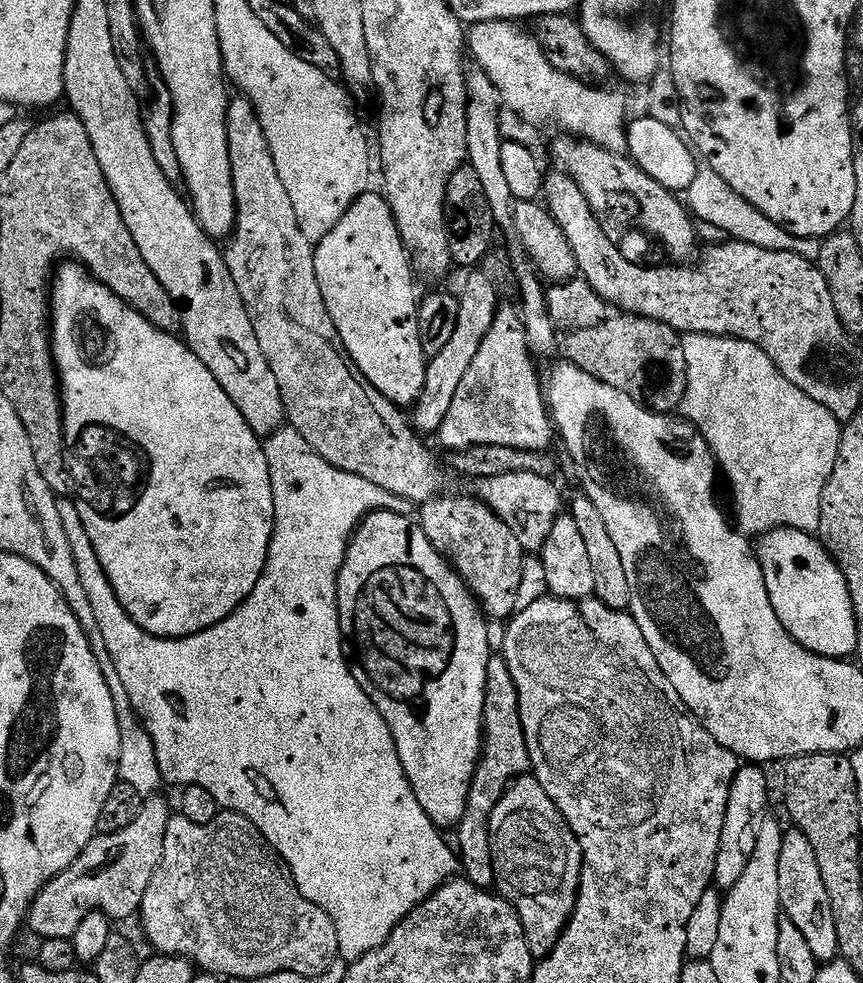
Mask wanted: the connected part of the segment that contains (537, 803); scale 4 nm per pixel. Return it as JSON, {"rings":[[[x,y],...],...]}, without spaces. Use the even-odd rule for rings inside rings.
{"rings":[[[531,774],[521,776],[506,790],[490,818],[488,833],[492,847],[492,865],[496,875],[495,891],[514,906],[522,922],[522,930],[526,934],[526,946],[530,946],[533,961],[539,962],[554,950],[576,905],[576,895],[580,889],[580,871],[584,865],[580,840],[562,818],[558,806],[554,806],[550,794],[542,790],[542,786]]]}

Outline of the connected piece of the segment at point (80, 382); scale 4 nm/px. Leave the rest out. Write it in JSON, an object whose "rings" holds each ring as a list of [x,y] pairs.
{"rings":[[[79,262],[61,263],[54,273],[50,285],[50,331],[52,357],[56,359],[56,370],[60,377],[60,402],[64,406],[64,443],[71,455],[73,452],[88,467],[84,472],[88,485],[85,488],[84,485],[77,487],[76,490],[78,514],[82,514],[82,526],[86,526],[86,534],[90,534],[90,542],[94,542],[98,562],[102,562],[102,570],[110,586],[114,586],[118,602],[122,602],[126,614],[130,614],[130,618],[134,618],[142,630],[167,640],[182,640],[218,626],[218,622],[234,614],[234,610],[238,610],[238,606],[242,606],[244,599],[252,593],[254,586],[258,586],[258,578],[262,578],[268,561],[276,511],[270,466],[266,462],[261,437],[250,430],[238,406],[234,406],[226,390],[218,386],[218,378],[206,370],[202,358],[188,349],[187,343],[179,335],[155,328],[141,312],[135,312],[122,298],[94,279],[91,272]]]}

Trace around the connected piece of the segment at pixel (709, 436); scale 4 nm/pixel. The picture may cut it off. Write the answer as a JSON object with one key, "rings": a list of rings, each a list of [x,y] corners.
{"rings":[[[688,334],[683,337],[684,349],[686,350],[686,394],[682,405],[683,419],[689,420],[695,428],[700,431],[702,438],[710,446],[719,471],[728,475],[728,480],[732,483],[732,496],[736,499],[736,520],[734,524],[743,535],[749,538],[759,538],[766,532],[772,532],[776,528],[793,528],[799,532],[809,534],[815,533],[820,526],[820,507],[822,506],[822,490],[834,470],[834,462],[838,458],[838,446],[840,445],[840,434],[842,431],[841,421],[826,410],[810,394],[802,394],[794,382],[790,382],[781,372],[776,369],[774,362],[756,344],[751,344],[745,340],[735,340],[733,336],[697,336]]]}

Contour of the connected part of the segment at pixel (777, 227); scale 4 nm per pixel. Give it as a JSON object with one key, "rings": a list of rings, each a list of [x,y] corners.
{"rings":[[[710,170],[697,171],[694,182],[690,182],[686,193],[686,207],[689,213],[699,221],[696,224],[697,241],[705,245],[722,244],[728,237],[746,242],[750,246],[762,246],[762,250],[798,254],[798,258],[806,258],[813,262],[820,259],[821,241],[817,237],[796,236],[793,232],[787,232],[781,224],[766,218],[762,210],[750,206],[750,202],[742,198],[742,194],[730,190],[730,186],[726,186],[726,182],[722,182],[722,178],[718,178],[718,174]]]}

